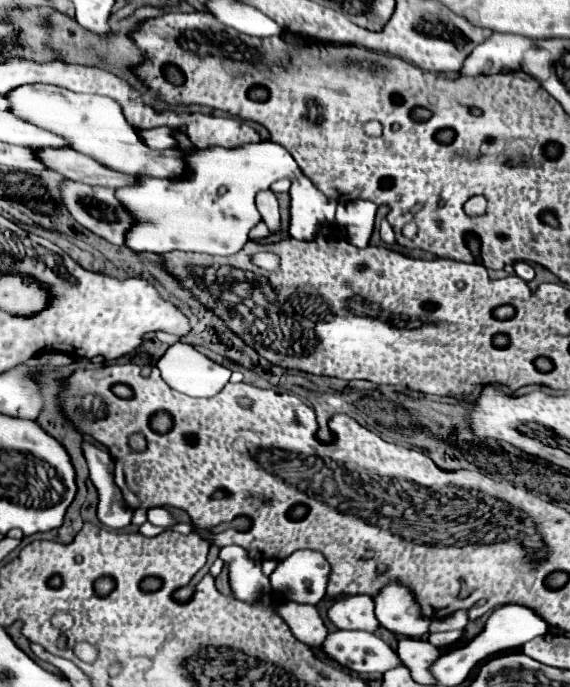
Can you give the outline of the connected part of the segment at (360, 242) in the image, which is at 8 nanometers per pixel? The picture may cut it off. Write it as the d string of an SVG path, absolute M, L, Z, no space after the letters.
M358 200L340 203L336 221L346 233L346 239L356 247L366 247L374 229L378 206L370 201Z

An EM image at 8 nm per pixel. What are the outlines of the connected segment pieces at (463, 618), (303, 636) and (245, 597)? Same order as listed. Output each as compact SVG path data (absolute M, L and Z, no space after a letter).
M456 611L448 617L442 619L432 619L430 631L450 631L450 629L464 629L468 623L468 613L466 611Z
M282 601L276 607L276 613L288 623L292 635L298 641L322 651L322 641L328 635L328 629L314 605L296 603L296 601Z
M228 545L220 549L220 559L230 569L230 585L234 597L246 603L258 603L260 595L272 591L268 577L262 575L260 563L250 559L248 553L238 545Z

